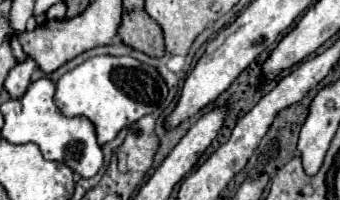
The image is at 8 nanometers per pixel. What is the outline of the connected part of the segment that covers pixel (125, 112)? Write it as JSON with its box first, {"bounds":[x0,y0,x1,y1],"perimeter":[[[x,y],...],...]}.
{"bounds":[54,56,166,144],"perimeter":[[[96,56],[60,76],[56,82],[54,102],[66,116],[86,116],[94,124],[98,144],[106,144],[124,126],[156,112],[166,96],[166,82],[154,66],[138,62],[130,56]]]}

